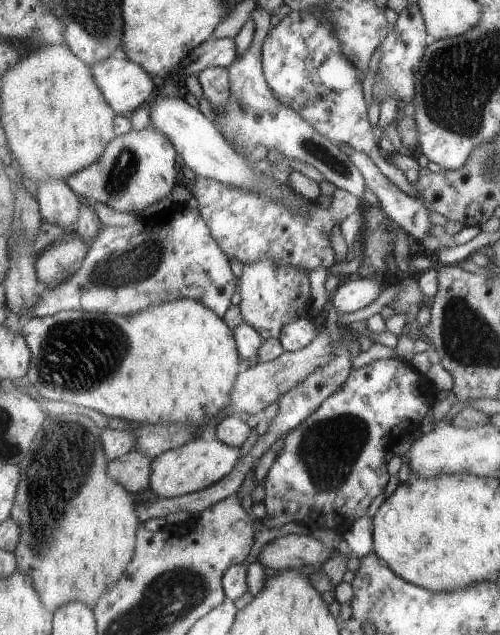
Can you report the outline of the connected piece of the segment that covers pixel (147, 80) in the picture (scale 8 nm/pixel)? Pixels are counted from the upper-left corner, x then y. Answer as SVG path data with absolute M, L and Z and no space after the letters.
M123 55L111 56L90 66L97 82L118 115L131 114L159 91L159 83L140 64Z

